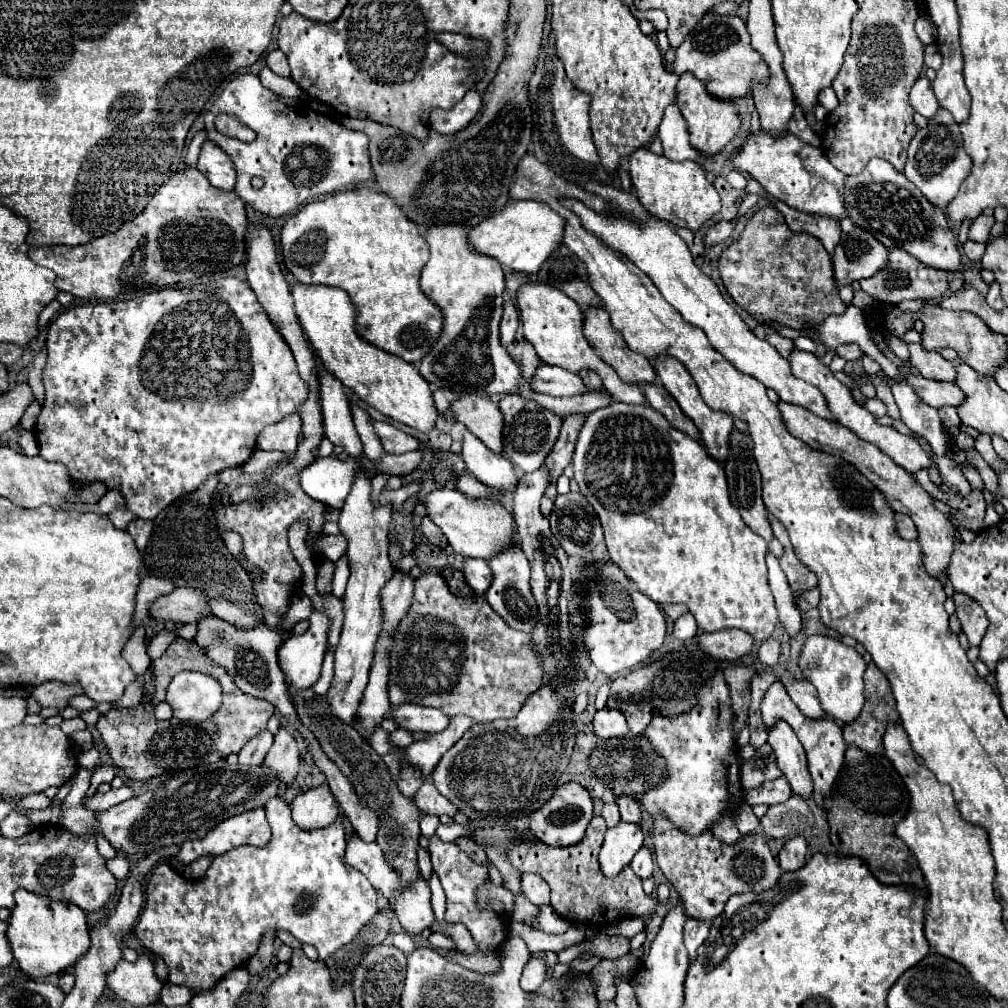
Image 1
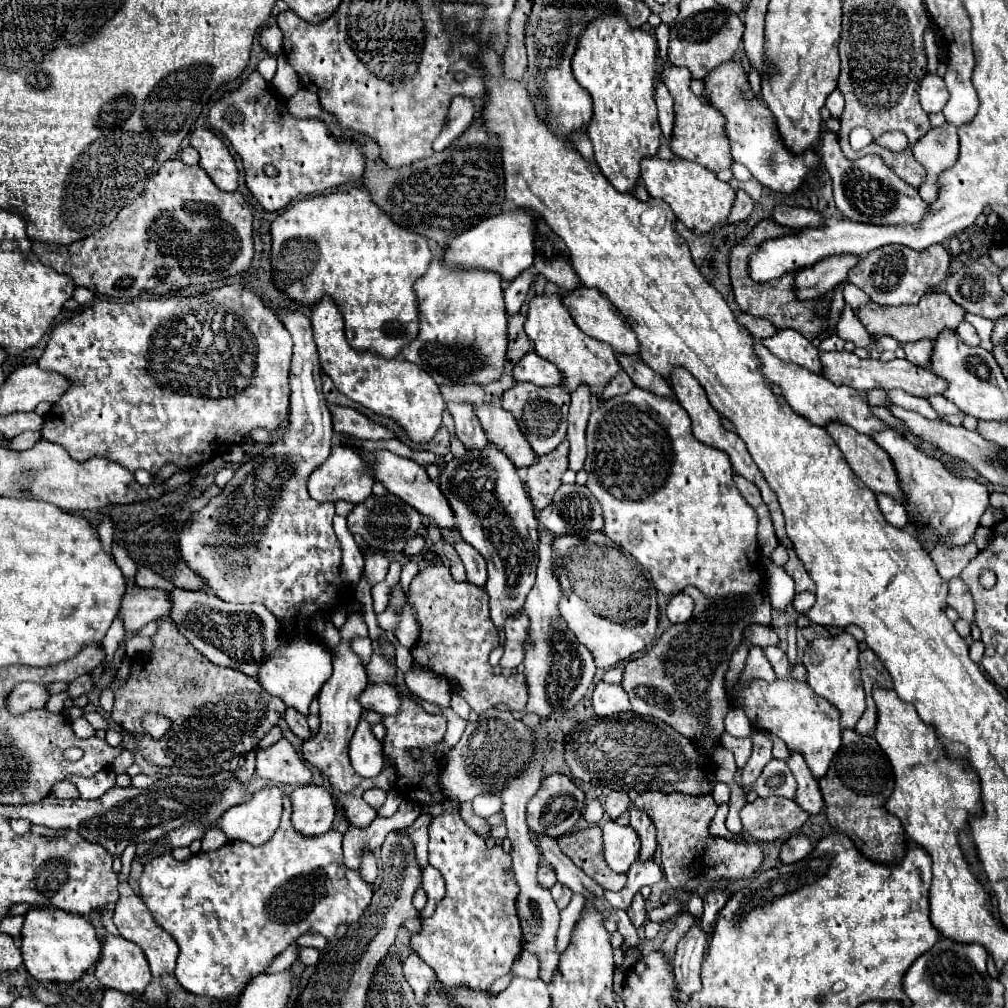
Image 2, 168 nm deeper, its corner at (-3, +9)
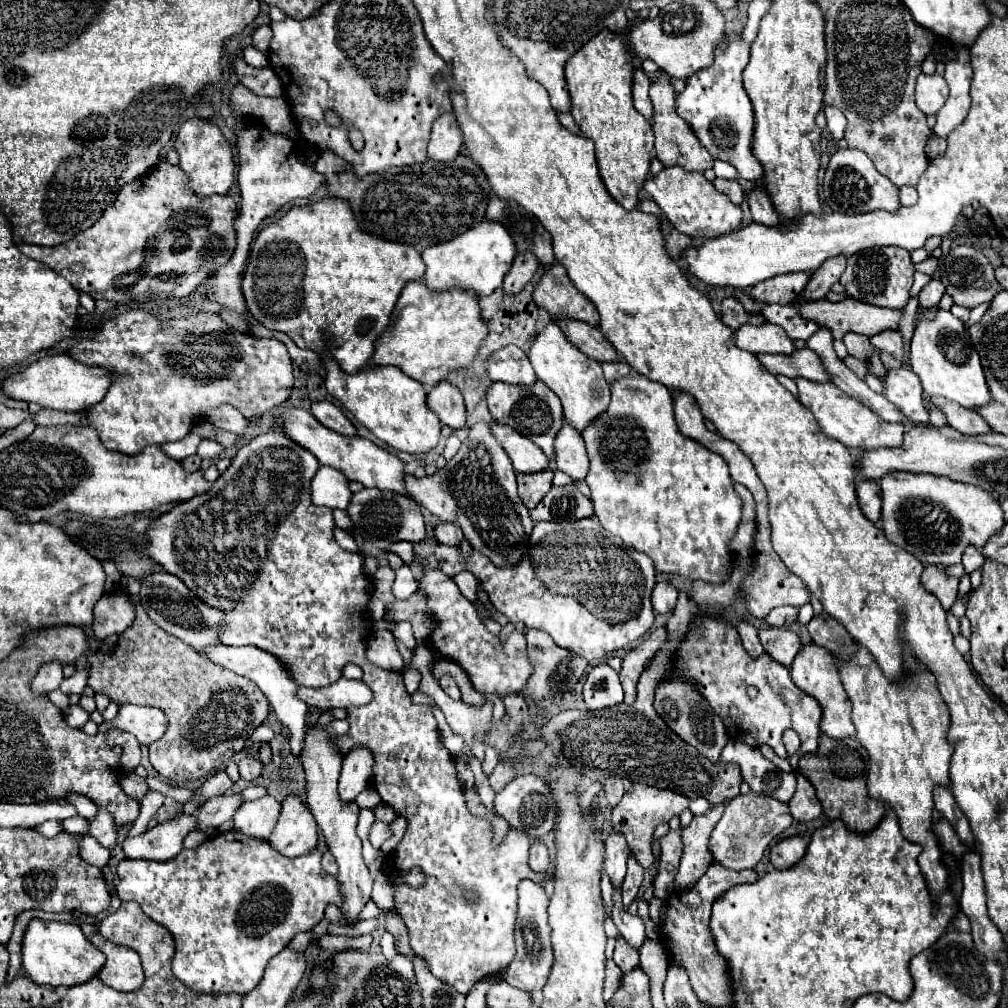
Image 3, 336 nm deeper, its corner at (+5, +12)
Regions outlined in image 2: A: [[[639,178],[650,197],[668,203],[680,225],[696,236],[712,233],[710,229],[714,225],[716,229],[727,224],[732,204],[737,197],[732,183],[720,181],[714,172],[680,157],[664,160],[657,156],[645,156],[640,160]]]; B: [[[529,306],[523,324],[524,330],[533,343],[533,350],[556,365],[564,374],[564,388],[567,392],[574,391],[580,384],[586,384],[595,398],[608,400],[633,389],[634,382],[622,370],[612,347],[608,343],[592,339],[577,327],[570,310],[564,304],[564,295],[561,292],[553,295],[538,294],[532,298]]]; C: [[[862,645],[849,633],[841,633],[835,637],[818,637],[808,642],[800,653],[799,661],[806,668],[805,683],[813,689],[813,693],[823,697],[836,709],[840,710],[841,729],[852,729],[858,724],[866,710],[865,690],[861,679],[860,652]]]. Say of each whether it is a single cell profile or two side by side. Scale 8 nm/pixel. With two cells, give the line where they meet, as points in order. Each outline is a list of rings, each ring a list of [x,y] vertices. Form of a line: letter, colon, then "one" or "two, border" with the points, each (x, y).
A: one
B: two, border (621, 370), (603, 387), (599, 397)
C: one

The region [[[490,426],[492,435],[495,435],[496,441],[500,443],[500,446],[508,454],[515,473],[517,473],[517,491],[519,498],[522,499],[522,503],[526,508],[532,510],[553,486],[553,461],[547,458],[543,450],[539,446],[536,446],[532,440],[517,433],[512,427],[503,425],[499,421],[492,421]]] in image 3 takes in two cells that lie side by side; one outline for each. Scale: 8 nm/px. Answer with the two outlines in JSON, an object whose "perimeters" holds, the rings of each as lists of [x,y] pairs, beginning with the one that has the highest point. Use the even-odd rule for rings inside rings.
{"perimeters":[[[[492,421],[490,426],[492,435],[512,461],[515,473],[530,474],[553,468],[553,461],[528,437],[499,421]]],[[[554,468],[530,474],[517,473],[517,491],[526,508],[532,510],[553,486]]]]}

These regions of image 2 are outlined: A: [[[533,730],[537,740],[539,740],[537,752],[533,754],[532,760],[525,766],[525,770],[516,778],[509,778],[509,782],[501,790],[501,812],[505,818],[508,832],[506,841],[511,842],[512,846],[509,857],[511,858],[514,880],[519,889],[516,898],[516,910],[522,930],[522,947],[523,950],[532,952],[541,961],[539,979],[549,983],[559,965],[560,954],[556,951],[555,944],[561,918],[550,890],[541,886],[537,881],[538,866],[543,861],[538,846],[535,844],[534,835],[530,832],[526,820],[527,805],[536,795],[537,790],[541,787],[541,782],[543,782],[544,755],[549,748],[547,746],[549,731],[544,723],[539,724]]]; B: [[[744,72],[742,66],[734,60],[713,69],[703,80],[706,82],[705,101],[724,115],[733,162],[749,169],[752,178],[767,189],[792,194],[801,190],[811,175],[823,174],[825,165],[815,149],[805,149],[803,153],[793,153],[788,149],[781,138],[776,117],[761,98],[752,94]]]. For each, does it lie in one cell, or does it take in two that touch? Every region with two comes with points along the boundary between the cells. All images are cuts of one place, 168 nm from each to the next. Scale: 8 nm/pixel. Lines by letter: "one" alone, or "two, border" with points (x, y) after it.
A: one
B: one

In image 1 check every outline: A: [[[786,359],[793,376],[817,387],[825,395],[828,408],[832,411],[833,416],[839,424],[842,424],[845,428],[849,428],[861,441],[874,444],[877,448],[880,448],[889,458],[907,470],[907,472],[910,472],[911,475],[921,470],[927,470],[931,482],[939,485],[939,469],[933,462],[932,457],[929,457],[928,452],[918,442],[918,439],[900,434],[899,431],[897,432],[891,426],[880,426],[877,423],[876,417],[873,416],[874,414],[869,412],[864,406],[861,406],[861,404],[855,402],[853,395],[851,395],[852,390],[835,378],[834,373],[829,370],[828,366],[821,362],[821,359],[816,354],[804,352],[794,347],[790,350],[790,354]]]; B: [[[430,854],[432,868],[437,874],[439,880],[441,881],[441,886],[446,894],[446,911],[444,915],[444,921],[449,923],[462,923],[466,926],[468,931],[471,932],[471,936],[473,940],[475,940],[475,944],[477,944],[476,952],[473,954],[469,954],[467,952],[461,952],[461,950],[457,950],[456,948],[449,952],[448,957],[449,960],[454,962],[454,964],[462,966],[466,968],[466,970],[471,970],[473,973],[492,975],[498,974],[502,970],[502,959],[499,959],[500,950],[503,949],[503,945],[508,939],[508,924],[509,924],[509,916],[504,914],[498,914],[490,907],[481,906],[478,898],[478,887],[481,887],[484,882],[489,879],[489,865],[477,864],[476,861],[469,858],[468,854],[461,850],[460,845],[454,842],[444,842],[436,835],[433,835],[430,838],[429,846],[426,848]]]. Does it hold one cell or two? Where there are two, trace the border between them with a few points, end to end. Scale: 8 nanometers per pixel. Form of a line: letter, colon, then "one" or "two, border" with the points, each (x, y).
A: one
B: one

